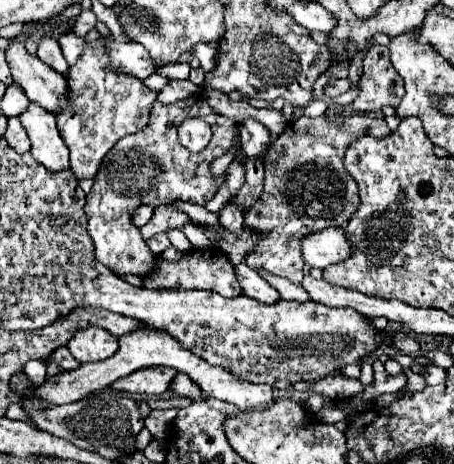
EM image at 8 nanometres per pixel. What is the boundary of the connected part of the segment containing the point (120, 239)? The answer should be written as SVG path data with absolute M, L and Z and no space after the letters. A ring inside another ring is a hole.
M200 95L182 99L172 105L162 105L156 101L148 127L138 133L122 137L106 153L106 159L102 159L100 163L92 191L86 197L84 211L88 215L88 233L94 241L96 259L120 277L122 275L146 277L154 269L156 261L146 241L142 239L138 227L134 227L132 223L134 209L140 205L158 207L162 203L160 197L164 197L164 203L188 201L196 205L206 205L206 201L216 195L218 187L222 185L222 179L226 179L224 173L218 177L212 175L210 169L212 161L232 151L234 141L236 141L236 155L240 155L238 125L234 123L234 139L232 139L232 121L216 115L214 109L204 101L206 99ZM186 117L202 117L212 125L214 137L210 145L200 153L192 153L178 143L176 127Z

